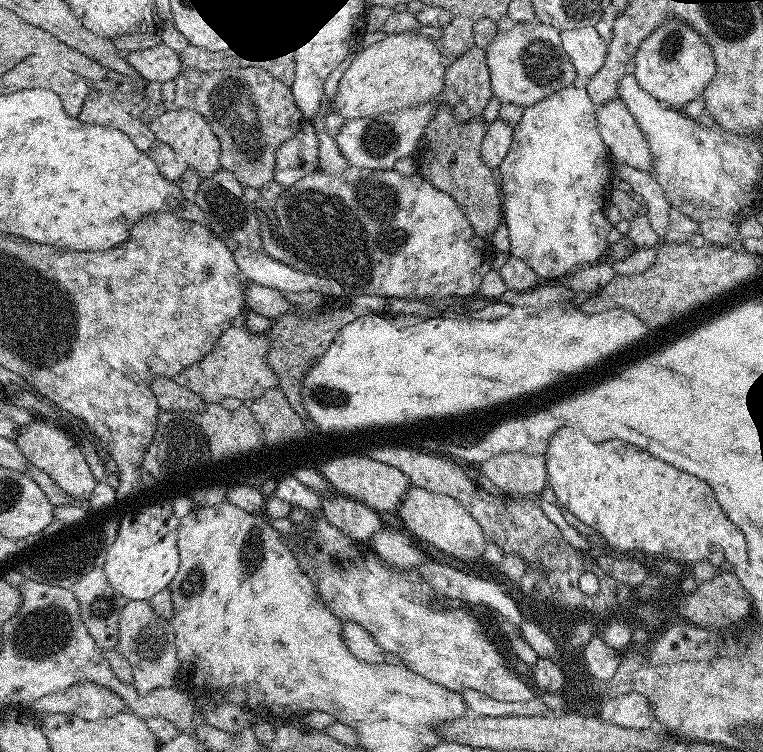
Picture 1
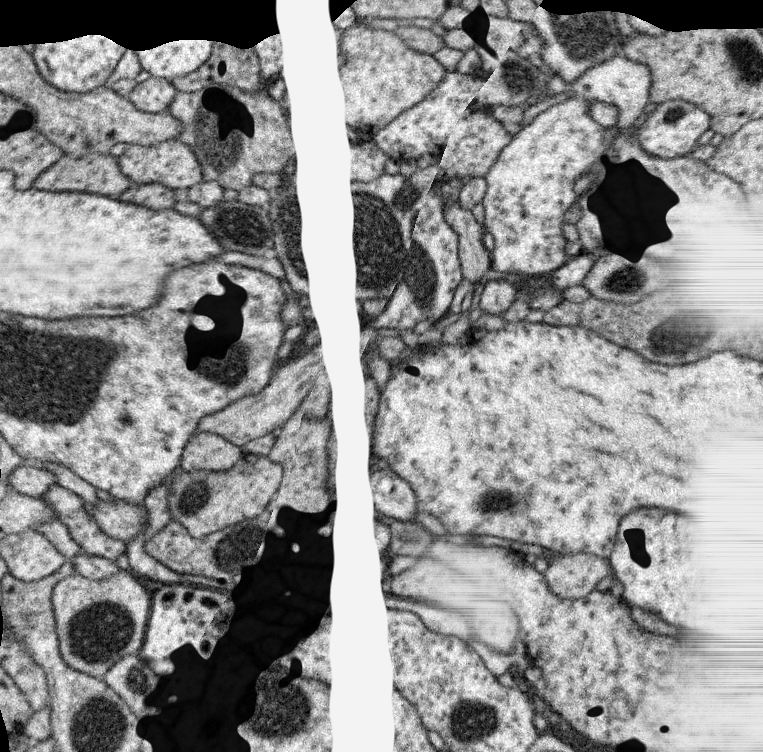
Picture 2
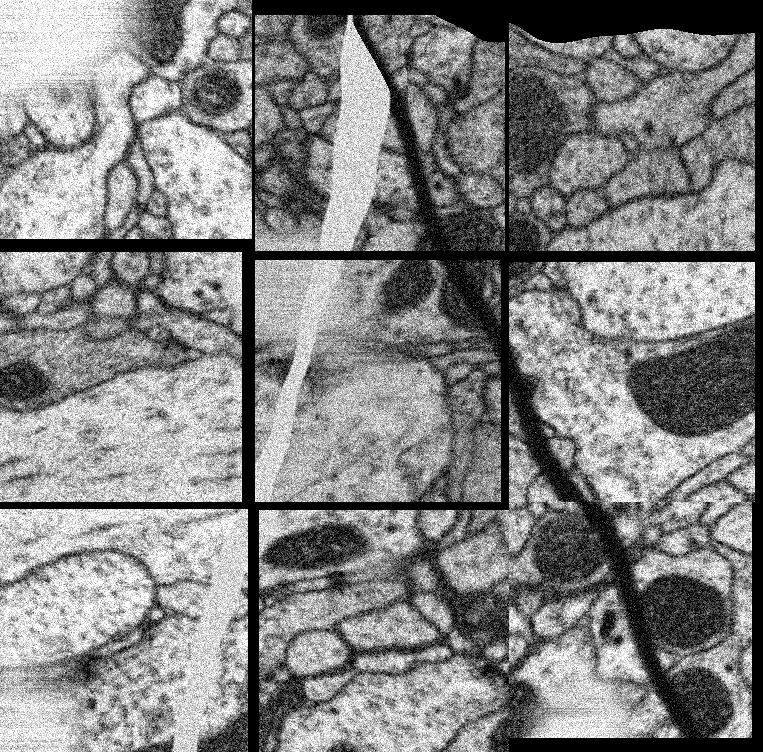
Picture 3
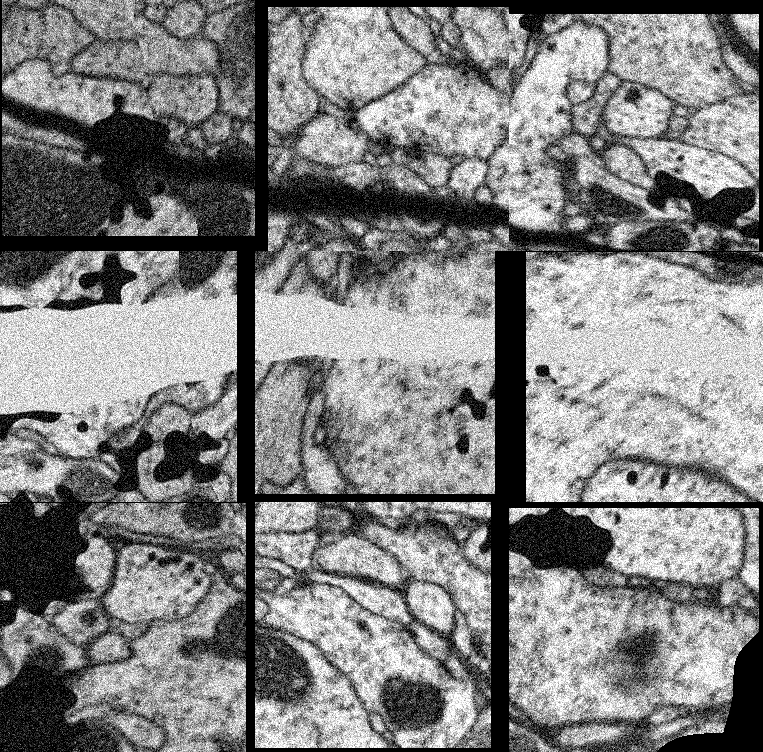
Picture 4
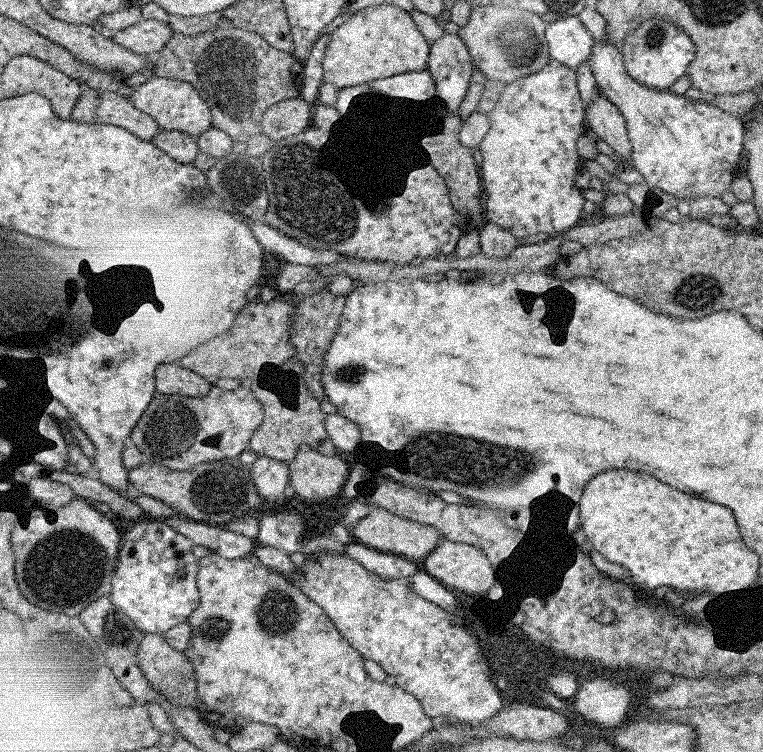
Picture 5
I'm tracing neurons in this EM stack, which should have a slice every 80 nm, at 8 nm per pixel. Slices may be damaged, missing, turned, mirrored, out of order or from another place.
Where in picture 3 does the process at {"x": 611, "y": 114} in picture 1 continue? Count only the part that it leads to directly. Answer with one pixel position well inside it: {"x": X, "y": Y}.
{"x": 125, "y": 188}

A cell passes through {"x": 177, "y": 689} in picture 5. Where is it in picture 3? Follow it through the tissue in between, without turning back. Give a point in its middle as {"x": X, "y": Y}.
{"x": 650, "y": 714}

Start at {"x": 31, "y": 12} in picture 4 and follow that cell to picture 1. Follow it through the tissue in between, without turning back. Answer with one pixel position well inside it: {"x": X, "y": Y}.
{"x": 47, "y": 71}

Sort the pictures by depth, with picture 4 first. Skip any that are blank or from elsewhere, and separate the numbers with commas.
4, 2, 3, 5, 1

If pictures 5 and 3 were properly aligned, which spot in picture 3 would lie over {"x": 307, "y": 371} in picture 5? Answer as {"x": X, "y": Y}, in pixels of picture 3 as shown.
{"x": 485, "y": 441}

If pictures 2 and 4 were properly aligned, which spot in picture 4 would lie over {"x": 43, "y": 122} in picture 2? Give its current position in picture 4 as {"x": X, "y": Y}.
{"x": 74, "y": 5}

